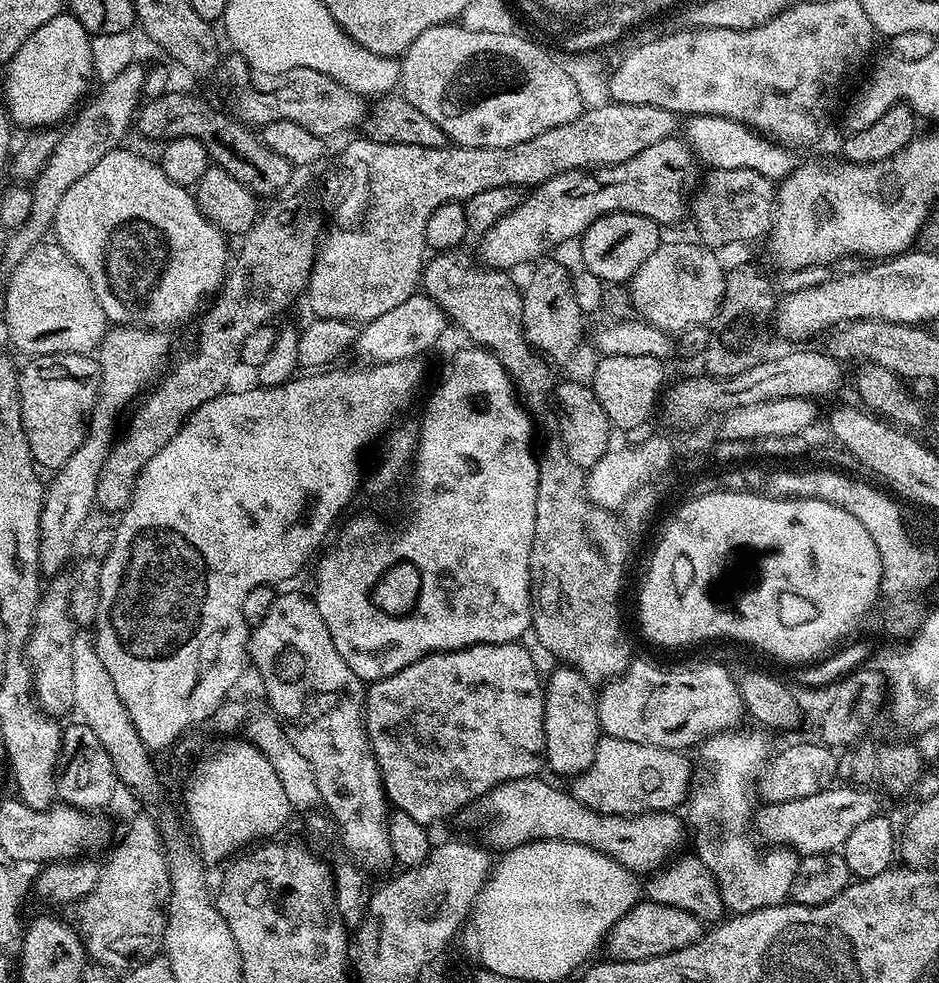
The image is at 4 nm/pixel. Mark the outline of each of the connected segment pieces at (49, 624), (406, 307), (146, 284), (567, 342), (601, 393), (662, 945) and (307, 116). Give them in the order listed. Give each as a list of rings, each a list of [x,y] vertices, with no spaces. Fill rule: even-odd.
[[[66,572],[49,579],[41,593],[35,622],[29,629],[24,647],[32,671],[33,695],[40,708],[54,718],[68,710],[70,712],[74,706],[74,673],[71,671],[71,647],[75,636],[70,603],[72,581],[73,577]]]
[[[417,294],[394,306],[394,310],[386,310],[382,318],[367,321],[360,328],[360,336],[354,348],[365,356],[365,361],[373,364],[420,358],[427,348],[435,346],[436,339],[444,332],[444,324],[446,325],[446,317],[443,310],[429,296]]]
[[[121,146],[106,154],[98,166],[66,190],[58,206],[54,240],[75,264],[86,270],[86,278],[90,278],[109,322],[169,330],[175,324],[186,323],[192,315],[195,317],[205,307],[208,292],[219,293],[230,268],[229,241],[204,217],[189,189],[170,182],[155,159],[147,160],[126,149]]]
[[[541,259],[531,269],[532,277],[529,278],[528,285],[523,285],[522,326],[528,343],[541,356],[557,362],[556,360],[564,360],[567,356],[575,354],[576,347],[580,344],[580,335],[584,332],[586,316],[578,310],[578,302],[574,302],[570,272],[567,272],[558,261],[548,259]]]
[[[600,356],[597,361],[590,387],[594,390],[602,410],[606,410],[606,418],[610,418],[613,429],[642,427],[651,418],[652,410],[655,406],[657,409],[661,399],[662,389],[665,387],[665,365],[652,356]]]
[[[644,898],[633,906],[612,927],[606,941],[607,955],[614,960],[641,960],[654,958],[662,954],[670,954],[674,950],[682,950],[694,942],[698,942],[706,931],[702,921],[684,910],[667,908],[658,902]]]
[[[229,56],[226,68],[228,64],[228,80],[232,83],[232,96],[236,99],[234,112],[249,126],[263,126],[270,122],[298,122],[298,126],[306,126],[310,134],[331,138],[354,127],[356,123],[357,127],[365,119],[365,97],[346,90],[346,86],[334,82],[334,78],[326,74],[318,74],[318,70],[299,68],[284,72],[275,81],[276,88],[264,89],[252,81],[253,73],[242,56]]]

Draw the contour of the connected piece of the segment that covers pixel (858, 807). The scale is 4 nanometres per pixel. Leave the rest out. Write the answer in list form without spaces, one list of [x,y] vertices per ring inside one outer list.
[[[829,786],[810,798],[794,798],[794,802],[764,804],[754,814],[754,826],[760,829],[768,846],[787,846],[800,856],[835,852],[843,849],[854,826],[862,826],[866,818],[881,815],[880,800],[868,788],[836,788]]]

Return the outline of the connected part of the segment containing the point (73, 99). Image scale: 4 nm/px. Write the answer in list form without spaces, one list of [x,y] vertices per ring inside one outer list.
[[[70,14],[50,18],[46,26],[38,26],[38,30],[34,30],[34,34],[30,34],[26,42],[22,42],[22,46],[8,61],[6,71],[8,73],[4,76],[4,96],[8,99],[6,107],[13,125],[20,127],[21,124],[25,130],[51,129],[59,120],[67,121],[89,95],[88,83],[93,83],[94,80],[92,36],[82,26],[82,22],[78,22]]]

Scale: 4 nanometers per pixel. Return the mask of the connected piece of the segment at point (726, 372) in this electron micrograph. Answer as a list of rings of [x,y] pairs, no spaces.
[[[749,262],[727,271],[722,302],[711,329],[709,344],[702,353],[705,373],[717,378],[737,376],[767,359],[770,336],[764,329],[764,324],[767,319],[771,319],[775,305],[776,297],[774,298],[772,286],[755,263]]]

